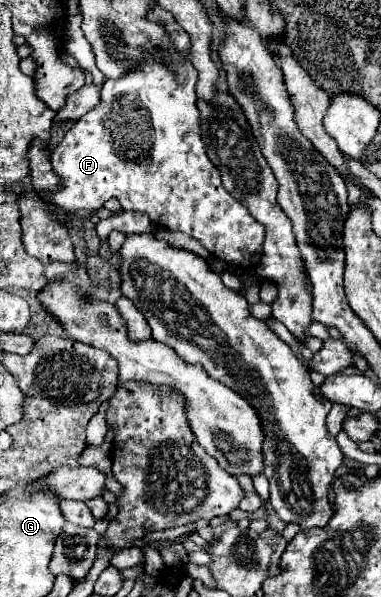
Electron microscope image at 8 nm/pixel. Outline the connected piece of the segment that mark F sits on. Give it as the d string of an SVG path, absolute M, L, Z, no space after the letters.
M153 50L149 56L145 56L145 60L137 66L137 70L125 74L121 80L107 80L101 88L101 102L93 108L93 112L87 112L83 118L79 118L71 130L65 134L65 138L61 140L61 144L57 146L57 150L51 154L51 160L53 160L53 170L61 182L61 186L53 192L37 192L41 198L45 198L47 202L51 202L53 206L61 206L65 212L75 212L75 210L95 210L95 208L101 208L109 198L117 198L123 206L123 210L137 210L137 212L145 212L151 222L155 226L163 226L171 232L183 232L195 240L201 242L203 248L207 248L215 258L221 258L229 264L239 264L239 266L247 266L247 268L253 268L261 262L261 256L263 256L263 242L265 242L265 226L259 224L251 214L249 210L237 202L221 184L221 174L219 170L215 168L215 164L209 160L207 156L207 150L205 150L205 142L201 138L201 114L199 114L199 108L197 108L197 94L195 94L195 84L197 84L197 72L191 70L193 66L189 66L189 62L177 54L167 54L167 52L159 52L159 50Z

